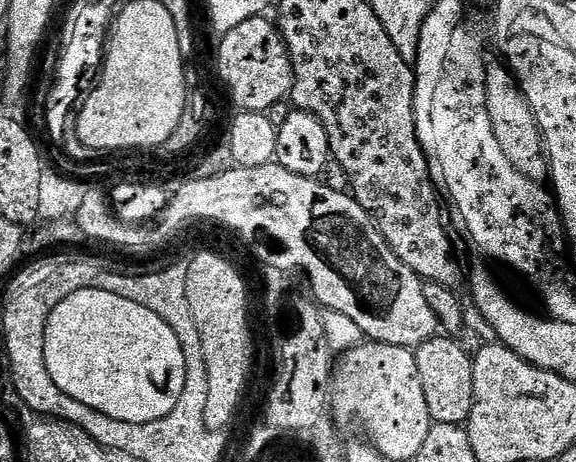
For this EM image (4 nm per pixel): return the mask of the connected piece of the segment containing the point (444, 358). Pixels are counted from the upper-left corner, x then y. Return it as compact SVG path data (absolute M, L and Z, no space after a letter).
M444 334L415 349L418 374L422 374L422 386L426 390L426 406L430 406L433 421L438 424L467 425L474 406L474 370L469 349Z

